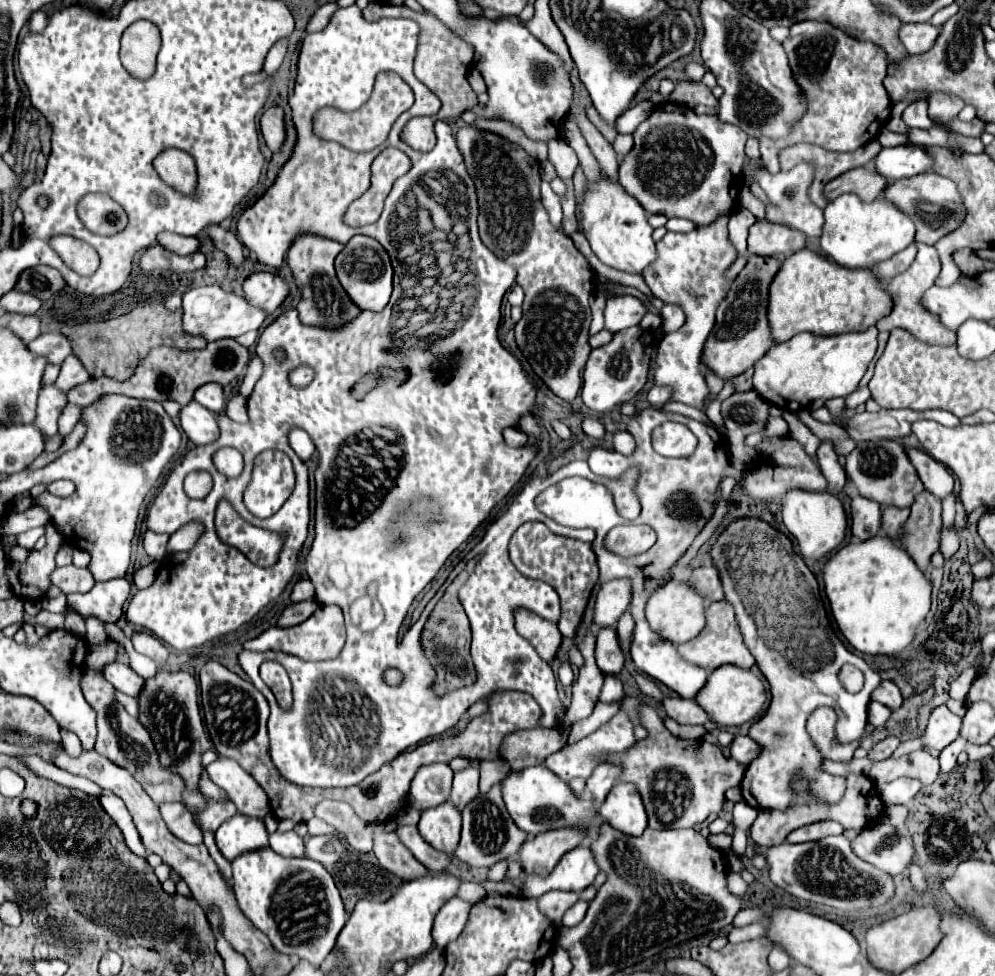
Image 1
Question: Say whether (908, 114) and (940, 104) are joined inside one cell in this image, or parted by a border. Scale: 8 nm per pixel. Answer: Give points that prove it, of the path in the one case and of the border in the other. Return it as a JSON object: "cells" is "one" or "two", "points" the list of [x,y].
{"cells":"two","points":[[927,101],[928,114],[929,117],[934,121],[934,124]]}

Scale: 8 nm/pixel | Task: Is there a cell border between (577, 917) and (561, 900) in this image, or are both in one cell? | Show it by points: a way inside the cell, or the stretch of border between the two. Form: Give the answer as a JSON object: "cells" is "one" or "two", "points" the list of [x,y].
{"cells":"two","points":[[561,927],[560,924],[563,915],[565,914],[565,911],[572,907],[577,907],[578,902],[581,900]]}

